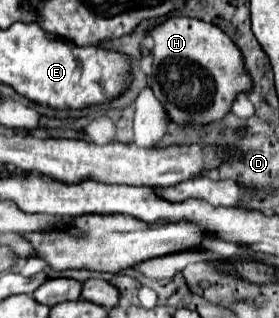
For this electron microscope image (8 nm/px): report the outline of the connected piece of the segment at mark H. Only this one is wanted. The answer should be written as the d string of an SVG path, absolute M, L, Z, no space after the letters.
M173 16L149 28L149 36L155 42L151 50L151 90L157 100L161 100L173 122L183 124L191 120L209 124L221 120L231 110L237 94L251 88L251 78L245 72L239 48L217 26L197 18Z

